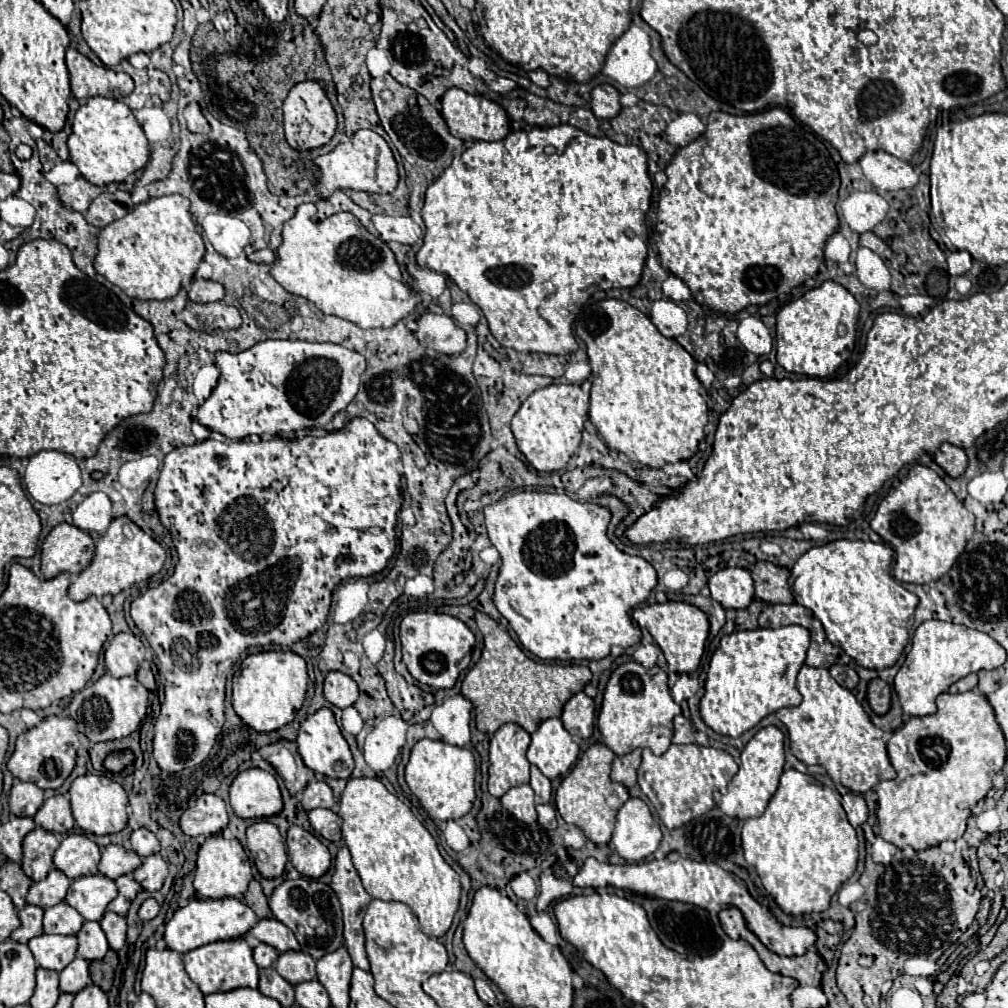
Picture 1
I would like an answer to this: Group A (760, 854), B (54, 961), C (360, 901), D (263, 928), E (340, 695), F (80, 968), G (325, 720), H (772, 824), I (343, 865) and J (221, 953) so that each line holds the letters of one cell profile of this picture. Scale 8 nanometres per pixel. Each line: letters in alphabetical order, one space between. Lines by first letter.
A H
B
C I
D
E
F
G
J

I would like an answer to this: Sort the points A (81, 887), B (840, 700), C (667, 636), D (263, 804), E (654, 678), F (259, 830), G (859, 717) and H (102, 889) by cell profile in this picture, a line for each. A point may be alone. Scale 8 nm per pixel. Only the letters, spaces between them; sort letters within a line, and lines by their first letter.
A H
B G
C
D
E
F

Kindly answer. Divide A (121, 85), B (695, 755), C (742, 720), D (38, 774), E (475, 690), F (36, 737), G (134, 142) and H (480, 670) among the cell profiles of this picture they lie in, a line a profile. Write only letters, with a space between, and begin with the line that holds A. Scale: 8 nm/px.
A
B
C
D F
E H
G

